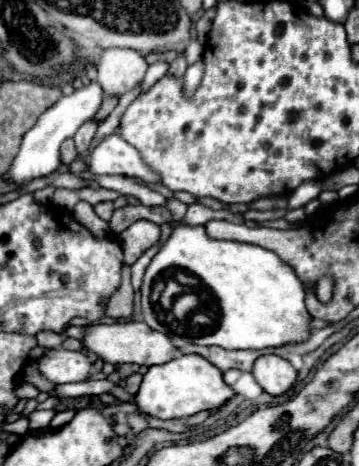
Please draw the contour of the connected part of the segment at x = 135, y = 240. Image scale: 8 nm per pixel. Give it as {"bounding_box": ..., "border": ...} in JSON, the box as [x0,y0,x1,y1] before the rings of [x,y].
{"bounding_box":[120,220,160,266],"border":[[[138,220],[128,230],[120,234],[120,242],[124,248],[124,262],[132,266],[148,248],[152,248],[160,240],[160,226],[150,220]]]}

